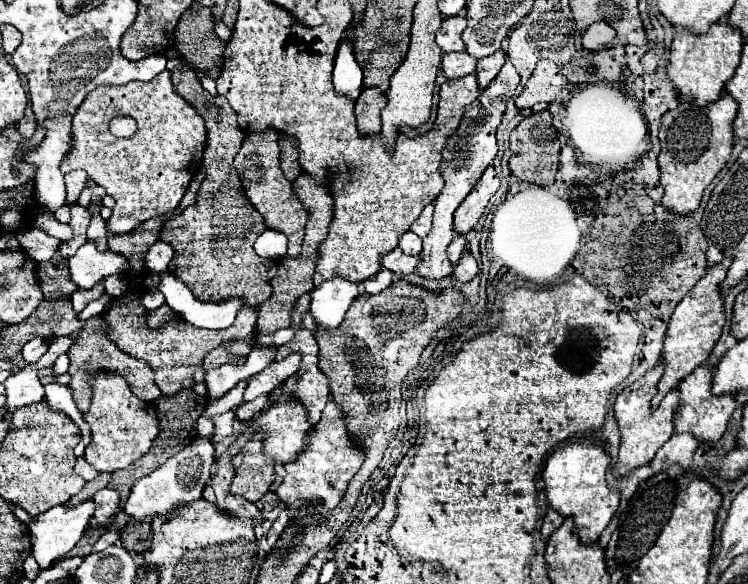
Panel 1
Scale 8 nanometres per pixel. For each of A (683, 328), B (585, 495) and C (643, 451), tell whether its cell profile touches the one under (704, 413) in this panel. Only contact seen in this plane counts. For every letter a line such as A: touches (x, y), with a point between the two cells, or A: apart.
A: touches (689, 374)
B: apart
C: touches (675, 411)

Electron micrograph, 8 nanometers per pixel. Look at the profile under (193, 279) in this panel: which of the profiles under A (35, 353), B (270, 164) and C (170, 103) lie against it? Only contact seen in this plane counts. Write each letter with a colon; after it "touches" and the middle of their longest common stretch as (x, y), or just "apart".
A: apart
B: touches (243, 188)
C: touches (197, 113)

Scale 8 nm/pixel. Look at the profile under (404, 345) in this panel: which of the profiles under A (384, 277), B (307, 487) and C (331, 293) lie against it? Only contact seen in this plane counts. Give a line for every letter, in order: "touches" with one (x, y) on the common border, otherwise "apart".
A: touches (382, 289)
B: touches (346, 424)
C: touches (343, 318)

